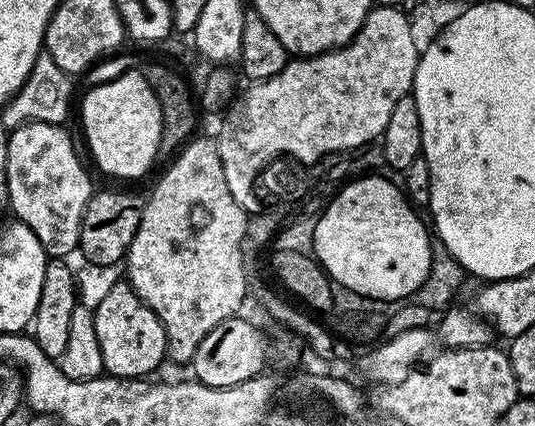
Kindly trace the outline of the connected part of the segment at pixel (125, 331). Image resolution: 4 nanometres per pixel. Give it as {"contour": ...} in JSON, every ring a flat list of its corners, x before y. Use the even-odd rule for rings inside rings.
{"contour":[[118,283,93,309,95,335,99,338,99,351,103,351,105,373,110,377,145,379,164,362,167,357,167,335,163,323,139,299,139,295,128,283]]}

